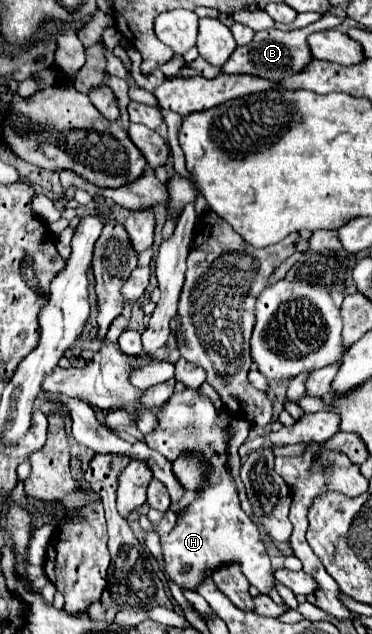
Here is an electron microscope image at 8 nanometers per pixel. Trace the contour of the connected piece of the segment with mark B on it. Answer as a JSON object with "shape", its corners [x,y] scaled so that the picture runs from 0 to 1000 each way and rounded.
{"shape":[[[874,25],[847,35],[847,38],[831,38],[809,47],[782,47],[782,50],[755,50],[755,47],[739,47],[739,44],[723,44],[723,47],[707,47],[707,50],[691,50],[680,57],[680,66],[669,73],[642,73],[632,76],[632,82],[621,85],[621,91],[610,95],[610,101],[599,104],[599,114],[605,117],[669,117],[669,120],[696,120],[696,123],[712,123],[734,132],[755,129],[772,123],[772,114],[777,117],[798,117],[809,110],[820,110],[831,104],[831,98],[841,95],[836,88],[836,79],[825,73],[825,57],[836,50],[852,50],[852,47],[868,47],[868,44],[884,44]]]}

